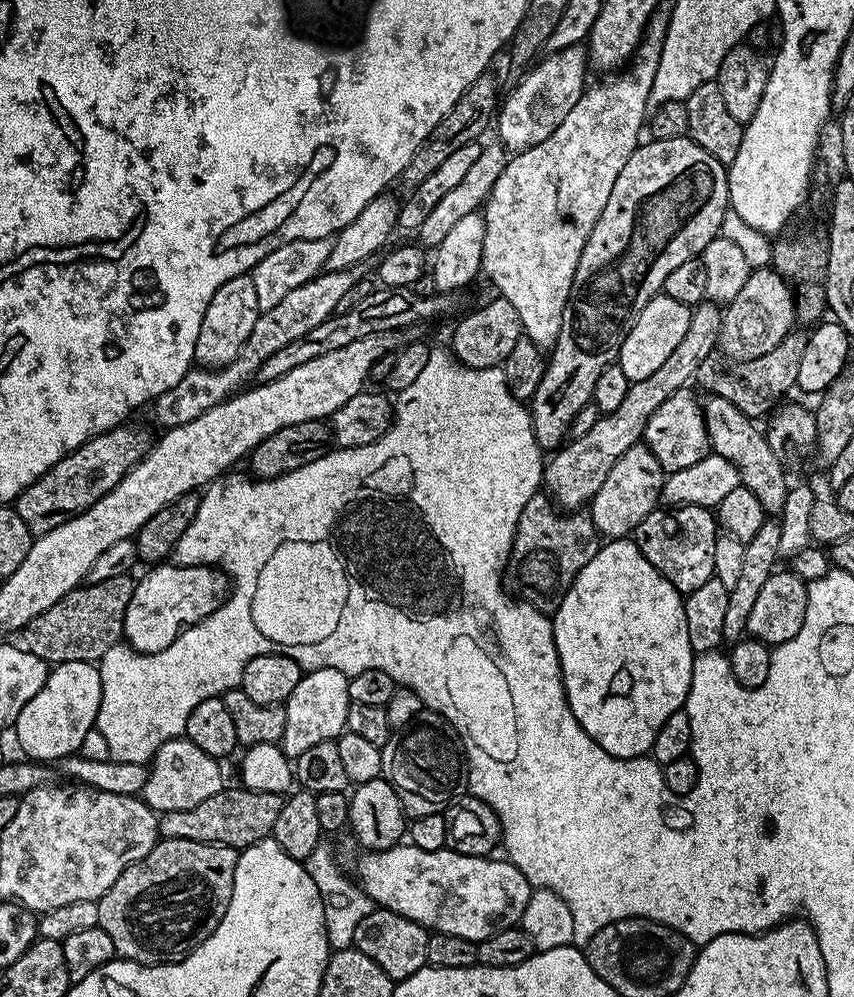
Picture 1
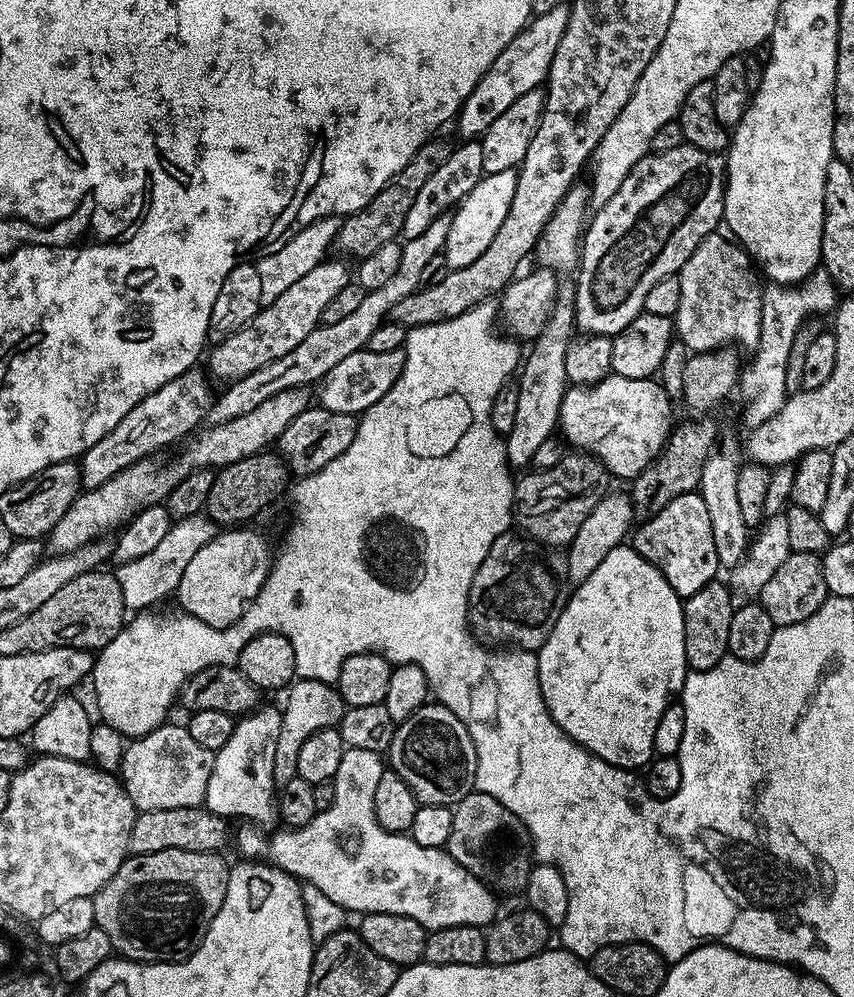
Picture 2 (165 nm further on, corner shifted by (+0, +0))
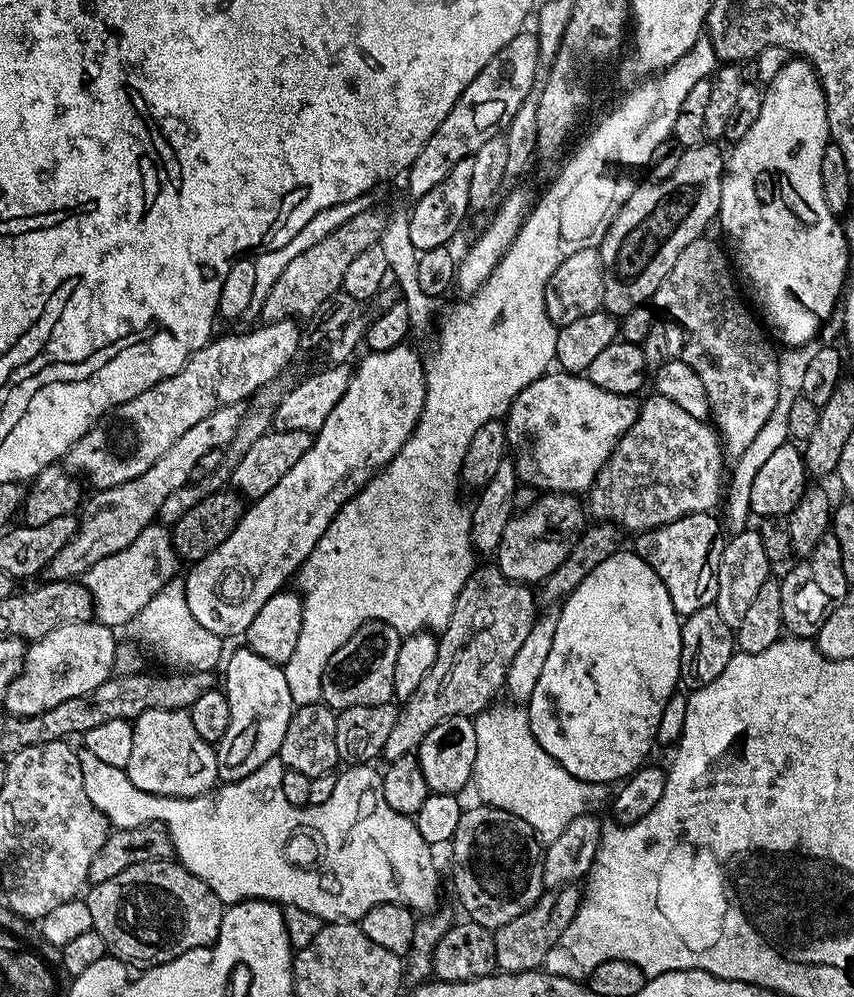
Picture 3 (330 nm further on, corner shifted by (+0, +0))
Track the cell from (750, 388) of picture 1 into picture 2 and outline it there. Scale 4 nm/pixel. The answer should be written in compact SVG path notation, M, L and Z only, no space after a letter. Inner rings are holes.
M712 418L692 419L696 420L682 425L681 428L680 425L673 427L668 443L660 451L660 455L652 461L651 466L642 470L642 474L638 474L636 479L631 481L632 514L637 521L654 518L654 514L658 514L662 506L699 487L703 466L717 445L720 427L718 428L714 421L708 420Z

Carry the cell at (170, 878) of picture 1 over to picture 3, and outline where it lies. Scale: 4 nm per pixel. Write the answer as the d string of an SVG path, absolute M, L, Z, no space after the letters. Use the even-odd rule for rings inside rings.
M172 858L126 866L126 870L114 874L114 878L109 878L107 882L91 885L87 889L86 899L90 906L92 928L102 934L109 953L125 962L148 960L149 965L165 964L190 950L215 944L226 907L218 894L202 882L202 878L190 874L190 870Z

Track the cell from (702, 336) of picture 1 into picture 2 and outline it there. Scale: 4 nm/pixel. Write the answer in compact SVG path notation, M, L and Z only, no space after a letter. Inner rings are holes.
M565 454L557 465L524 475L528 474L514 484L514 524L525 537L553 550L572 543L574 534L586 522L586 514L598 506L610 488L610 477L603 464L587 454Z

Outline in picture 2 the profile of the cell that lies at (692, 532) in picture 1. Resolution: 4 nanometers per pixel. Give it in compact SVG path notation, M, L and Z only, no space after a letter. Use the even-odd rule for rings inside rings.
M699 491L687 492L674 498L674 502L662 506L662 510L654 514L654 518L643 521L639 527L635 529L636 537L635 532L631 537L631 547L660 571L662 578L670 582L670 586L679 596L687 598L698 594L702 586L717 579L719 572L716 571L721 571L722 565L714 546L709 511L706 510Z

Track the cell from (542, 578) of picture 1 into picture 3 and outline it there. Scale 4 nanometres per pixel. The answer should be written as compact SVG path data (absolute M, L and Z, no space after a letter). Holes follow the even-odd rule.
M495 566L473 568L454 602L450 622L439 633L438 658L434 658L430 674L422 678L422 686L414 690L412 697L399 705L396 721L386 738L383 759L413 755L422 738L446 718L475 718L485 711L497 699L496 691L505 687L504 675L537 615L538 596L529 585L507 580Z

